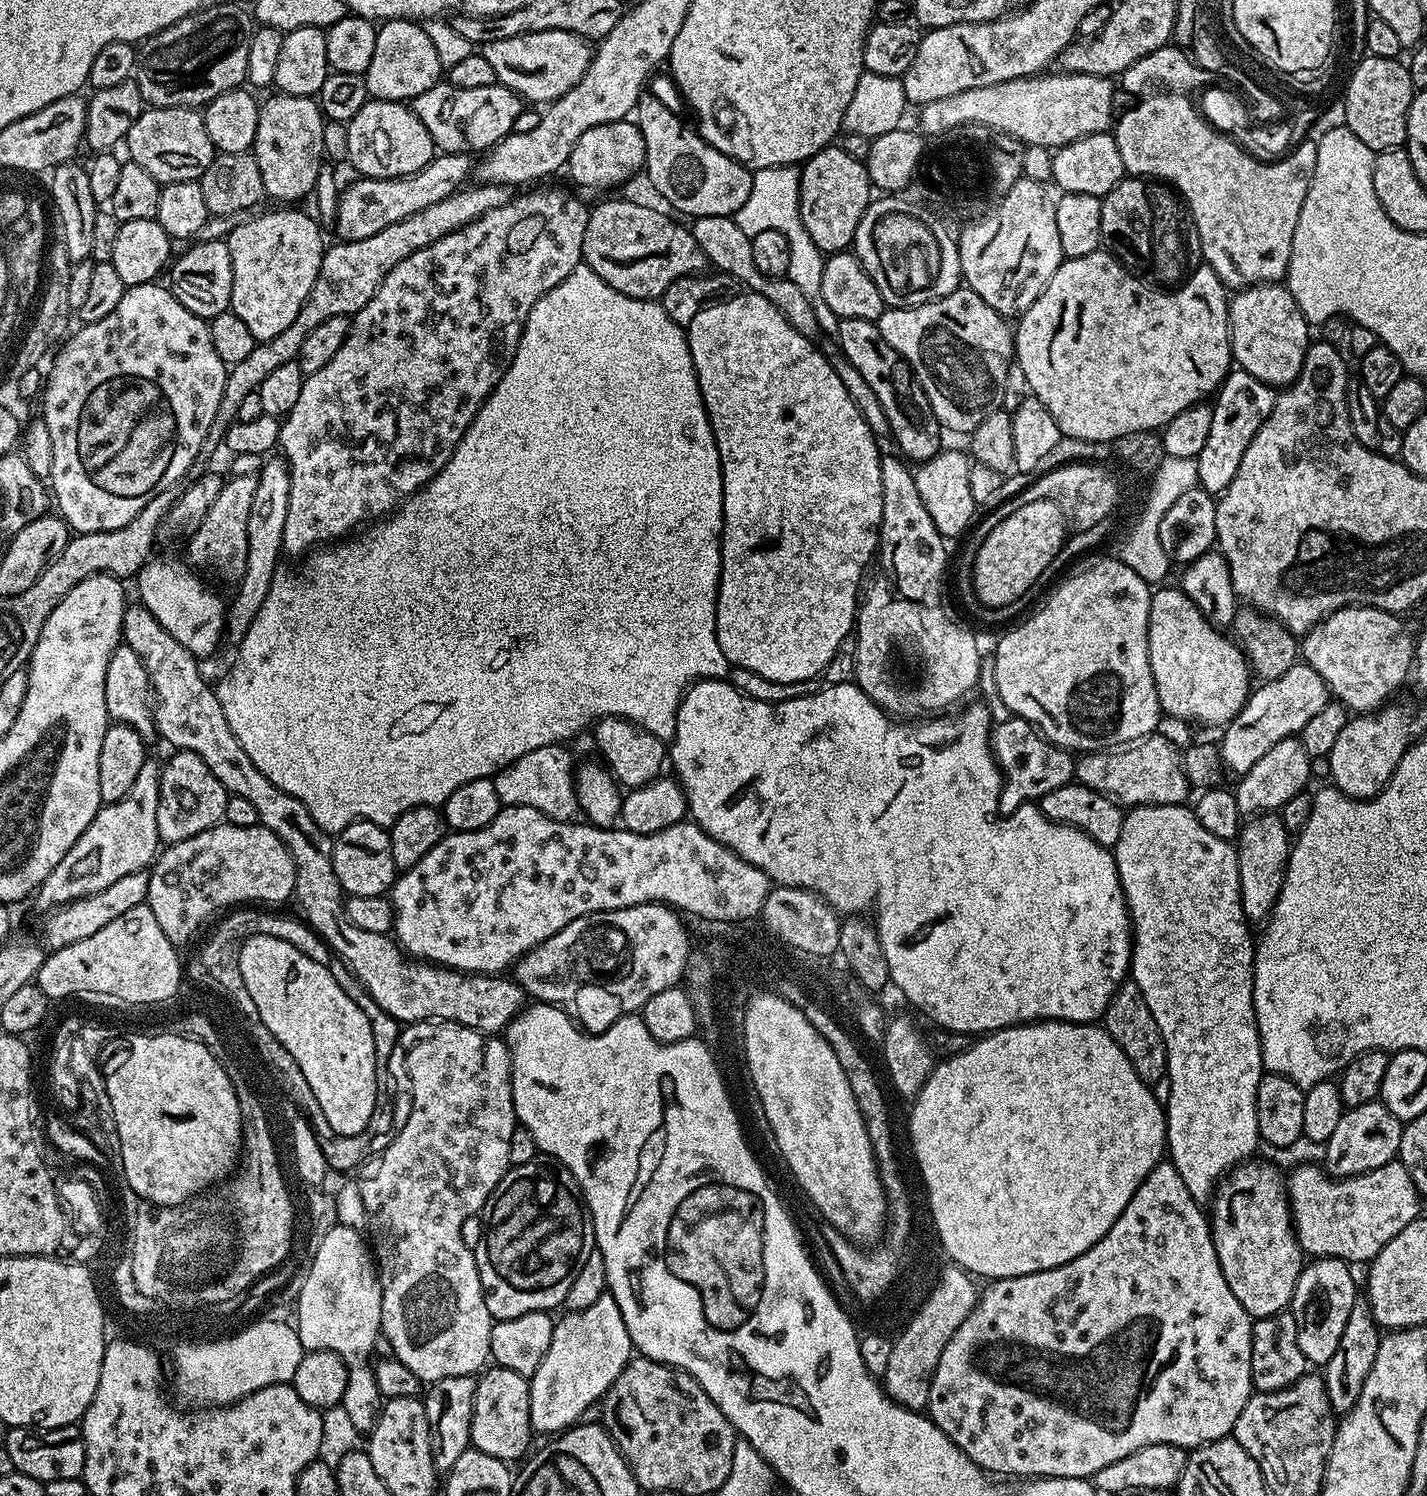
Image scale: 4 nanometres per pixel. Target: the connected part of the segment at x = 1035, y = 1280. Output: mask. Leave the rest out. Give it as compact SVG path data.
M1170 1162L1158 1163L1154 1166L1154 1170L1150 1170L1150 1174L1146 1174L1142 1186L1138 1186L1138 1190L1134 1190L1134 1198L1130 1198L1130 1202L1126 1202L1126 1210L1122 1210L1122 1214L1118 1214L1118 1222L1114 1222L1114 1226L1110 1226L1107 1234L1094 1242L1094 1246L1090 1246L1090 1250L1086 1250L1086 1254L1082 1254L1062 1266L1054 1266L1050 1270L1038 1270L1034 1274L1022 1274L1014 1278L991 1281L987 1285L989 1288L985 1292L983 1289L979 1293L974 1310L968 1315L966 1322L962 1322L962 1326L958 1326L954 1338L950 1338L946 1350L942 1350L942 1358L938 1362L938 1366L934 1370L934 1378L930 1382L930 1398L926 1412L940 1427L942 1434L946 1434L946 1438L950 1438L950 1442L954 1442L954 1446L958 1446L958 1450L965 1452L970 1458L970 1462L974 1462L985 1472L995 1474L997 1477L1047 1478L1057 1476L1058 1478L1078 1478L1079 1480L1094 1478L1098 1474L1098 1470L1110 1466L1110 1462L1118 1462L1118 1458L1126 1458L1126 1454L1134 1454L1134 1450L1142 1450L1146 1446L1173 1444L1185 1450L1195 1450L1201 1444L1209 1444L1215 1440L1231 1437L1234 1426L1238 1422L1238 1414L1242 1414L1242 1406L1246 1406L1246 1402L1254 1394L1252 1375L1250 1374L1253 1317L1249 1316L1246 1310L1242 1310L1242 1302L1238 1302L1238 1298L1234 1298L1234 1290L1230 1290L1230 1286L1226 1286L1226 1278L1222 1274L1222 1266L1218 1262L1218 1254L1214 1250L1210 1220L1205 1209L1203 1212L1200 1208L1203 1207L1193 1198L1190 1190L1186 1190L1186 1182L1182 1182L1182 1174L1178 1174L1176 1167Z

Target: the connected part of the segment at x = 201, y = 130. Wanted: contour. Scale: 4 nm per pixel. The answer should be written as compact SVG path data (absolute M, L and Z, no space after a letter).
M145 107L144 113L130 126L126 137L127 159L142 166L158 183L190 182L199 180L200 175L218 155L215 146L206 134L206 122L195 108Z

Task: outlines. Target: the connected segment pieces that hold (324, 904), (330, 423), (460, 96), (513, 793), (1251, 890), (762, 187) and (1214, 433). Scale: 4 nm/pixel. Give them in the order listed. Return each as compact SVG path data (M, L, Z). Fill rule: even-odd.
M151 618L144 620L124 621L123 643L128 645L138 658L146 666L147 676L150 678L152 691L154 693L154 707L152 716L156 719L156 736L164 739L166 743L173 744L173 749L193 752L210 766L210 774L222 782L222 786L231 795L238 798L246 798L246 802L254 805L254 811L258 813L260 823L265 828L278 834L278 838L290 850L290 858L294 858L296 867L296 890L294 893L295 903L300 903L304 907L303 915L307 923L311 924L312 929L323 936L328 947L339 959L343 960L352 973L364 984L364 989L374 998L386 1012L396 1021L403 1022L405 1025L417 1022L447 1022L450 1024L460 1024L464 1028L472 1028L475 1032L485 1034L500 1034L507 1029L508 1024L513 1018L520 1015L526 1007L526 993L515 979L509 978L504 974L473 974L470 972L456 972L452 968L442 968L438 964L431 962L417 962L415 959L406 958L399 943L388 934L370 934L370 930L362 930L350 922L350 918L344 913L345 897L340 890L340 883L334 874L332 865L332 840L325 833L317 829L314 818L306 806L298 798L286 794L274 782L270 782L250 762L250 754L242 750L242 742L234 738L234 730L230 730L230 722L226 722L226 714L222 714L222 702L218 702L215 687L210 686L204 681L204 672L201 665L192 668L192 663L197 661L197 657L192 655L174 634L170 634L165 628Z
M560 188L528 191L532 190L521 191L524 192L521 196L520 193L513 195L512 199L506 202L506 206L482 214L480 220L446 234L446 238L438 238L438 242L430 242L430 246L410 254L410 258L402 258L402 262L398 262L398 266L394 266L394 270L390 270L390 274L382 278L382 286L378 286L374 298L370 298L370 302L366 302L366 306L362 306L362 310L358 310L356 315L351 317L350 334L346 334L346 342L342 342L338 354L334 354L334 358L330 358L330 362L326 362L326 366L322 366L318 374L304 377L298 402L295 402L294 408L283 417L278 445L283 459L288 462L290 474L290 504L286 506L284 531L284 552L287 555L303 557L317 546L339 542L355 533L361 526L387 517L408 497L427 486L442 470L442 466L450 462L452 452L458 442L462 442L470 422L474 422L478 410L486 402L494 386L498 386L502 374L506 374L518 350L520 335L534 302L554 290L554 286L558 286L558 282L566 279L582 262L582 234L586 234L589 205L584 205L578 197L571 196Z
M441 82L415 96L410 107L422 122L422 126L426 126L433 145L441 153L483 154L512 131L514 122L522 111L522 101L517 92L504 84L495 83L490 86L477 86L475 90L466 90Z
M564 744L538 746L538 750L530 750L530 754L522 754L510 766L497 772L494 777L494 790L498 790L501 805L534 806L534 810L542 810L555 820L571 821L577 815L576 782L574 779L574 759L567 752Z
M1276 812L1257 815L1241 827L1234 847L1238 858L1240 897L1244 914L1252 922L1256 922L1256 920L1267 921L1272 905L1276 903L1278 894L1282 890L1284 872L1288 868L1288 853L1290 851L1288 827L1281 822Z
M791 164L782 166L766 166L757 168L752 172L752 185L750 195L746 202L736 211L735 220L738 222L742 234L757 236L762 230L778 230L778 234L786 234L786 242L790 242L790 270L787 279L794 282L794 286L802 289L802 294L815 302L818 314L818 326L825 337L835 337L840 329L840 320L820 299L822 290L822 266L826 256L818 246L814 246L814 238L806 234L800 217L800 168Z
M1239 370L1229 371L1214 396L1206 446L1202 446L1202 454L1195 458L1199 487L1219 494L1226 490L1226 486L1230 486L1230 482L1234 482L1234 474L1238 474L1238 465L1242 463L1242 454L1246 454L1246 446L1254 442L1254 434L1258 434L1262 422L1270 418L1270 410L1274 410L1277 395L1277 389L1254 378L1254 374Z

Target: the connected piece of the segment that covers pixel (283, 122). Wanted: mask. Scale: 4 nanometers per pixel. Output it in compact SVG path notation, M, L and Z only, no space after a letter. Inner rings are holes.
M272 94L268 101L260 104L258 114L258 134L250 149L258 162L258 170L262 170L262 186L265 197L273 196L276 200L300 200L303 196L311 197L318 179L319 166L326 160L322 146L322 130L324 114L320 105L311 96L286 96Z

